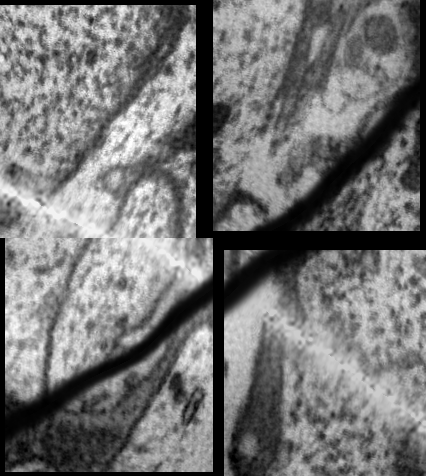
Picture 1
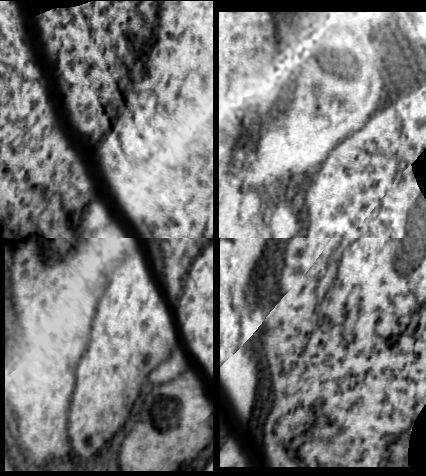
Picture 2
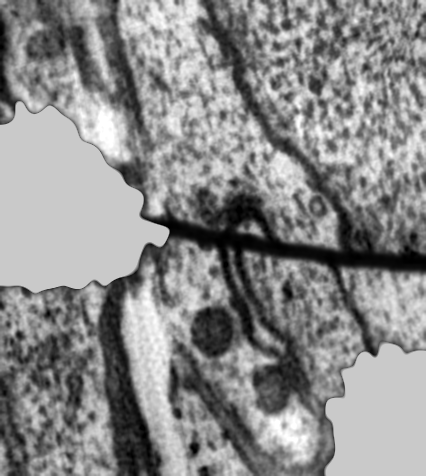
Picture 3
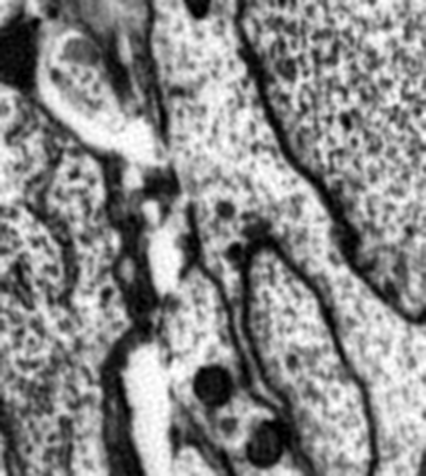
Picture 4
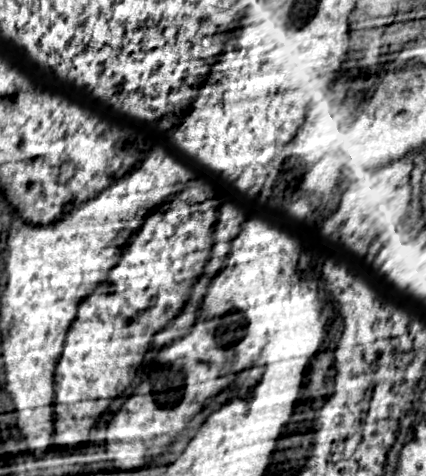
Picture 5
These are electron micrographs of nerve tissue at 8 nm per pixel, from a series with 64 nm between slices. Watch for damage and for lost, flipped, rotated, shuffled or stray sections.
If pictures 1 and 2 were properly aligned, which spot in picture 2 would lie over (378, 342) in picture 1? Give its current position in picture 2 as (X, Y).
(352, 403)

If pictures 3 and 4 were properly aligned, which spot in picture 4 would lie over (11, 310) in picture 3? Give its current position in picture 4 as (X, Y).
(11, 351)

